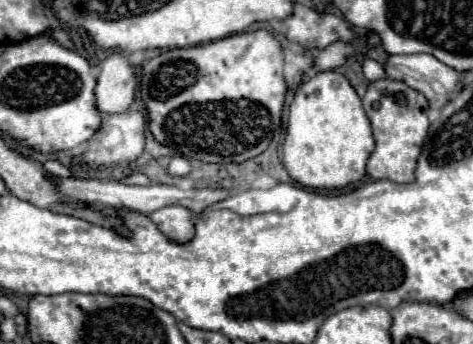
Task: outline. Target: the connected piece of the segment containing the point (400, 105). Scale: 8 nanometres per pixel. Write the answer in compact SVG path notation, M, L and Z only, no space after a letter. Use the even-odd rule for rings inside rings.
M378 79L368 85L362 99L364 111L372 123L376 149L368 159L368 175L372 179L390 179L394 183L412 183L416 159L428 133L428 101L422 93L410 89L402 81Z

